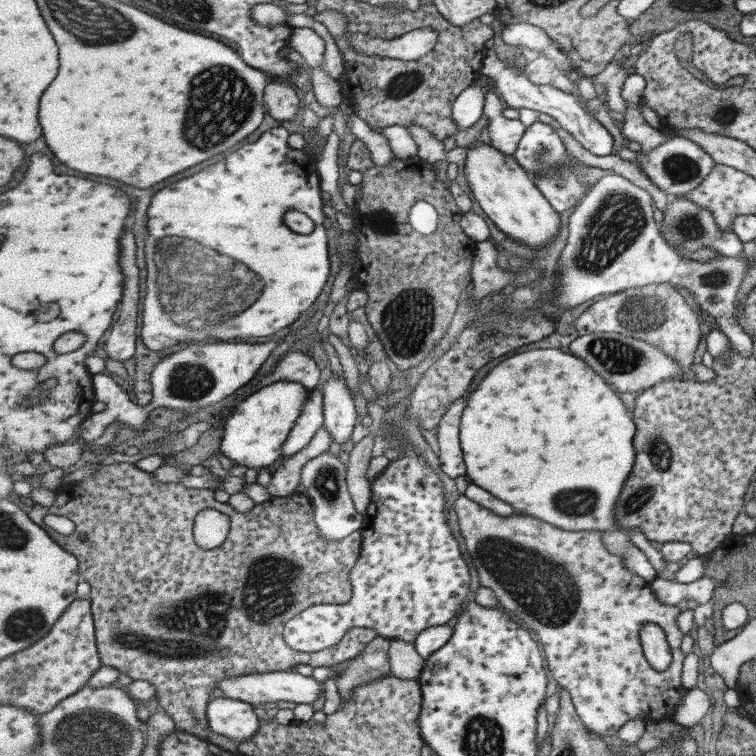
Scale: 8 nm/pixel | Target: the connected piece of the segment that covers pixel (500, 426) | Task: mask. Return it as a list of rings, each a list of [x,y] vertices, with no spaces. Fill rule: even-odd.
[[[547,348],[547,350],[529,350],[523,354],[517,354],[505,362],[501,362],[499,366],[495,366],[493,370],[489,370],[489,374],[483,378],[483,382],[477,386],[477,390],[471,394],[469,398],[469,406],[463,414],[463,426],[461,426],[461,442],[463,442],[463,454],[465,454],[465,462],[467,462],[467,472],[469,477],[473,478],[473,482],[485,490],[489,490],[491,494],[495,494],[497,498],[513,504],[517,510],[523,510],[525,515],[531,515],[556,527],[580,531],[580,530],[610,530],[610,531],[623,531],[627,533],[631,540],[648,556],[651,564],[655,567],[658,574],[661,574],[663,568],[669,568],[669,561],[665,555],[659,550],[660,545],[654,541],[649,540],[645,533],[640,528],[624,528],[616,523],[615,502],[621,496],[621,490],[633,470],[635,464],[635,448],[633,448],[633,438],[638,432],[638,427],[634,418],[629,416],[627,406],[623,404],[623,400],[619,398],[619,394],[599,376],[595,374],[593,368],[589,368],[581,358],[555,350],[555,348]]]

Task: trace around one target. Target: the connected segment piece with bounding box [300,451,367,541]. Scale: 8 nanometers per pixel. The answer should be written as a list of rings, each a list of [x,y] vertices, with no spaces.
[[[322,452],[318,457],[312,458],[304,464],[301,482],[308,492],[308,496],[314,502],[315,520],[320,528],[320,533],[328,541],[338,541],[357,530],[362,529],[367,515],[361,514],[355,506],[352,494],[347,488],[348,465],[342,454]]]

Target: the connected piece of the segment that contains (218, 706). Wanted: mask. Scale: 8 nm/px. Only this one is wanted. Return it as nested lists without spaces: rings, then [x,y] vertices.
[[[227,696],[213,698],[208,706],[210,728],[241,746],[243,741],[253,739],[262,728],[254,707],[251,703]]]

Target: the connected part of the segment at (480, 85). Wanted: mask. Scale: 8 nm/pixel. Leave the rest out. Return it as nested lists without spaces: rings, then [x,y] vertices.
[[[481,74],[477,81],[458,96],[454,102],[454,120],[457,121],[459,131],[471,128],[483,118],[485,95],[489,89],[488,75]]]

